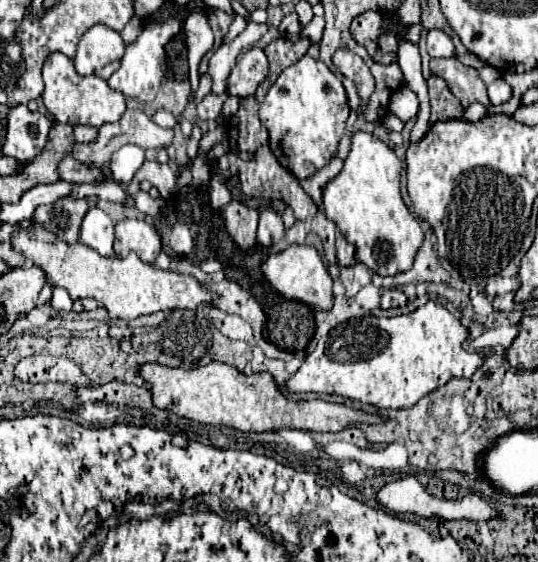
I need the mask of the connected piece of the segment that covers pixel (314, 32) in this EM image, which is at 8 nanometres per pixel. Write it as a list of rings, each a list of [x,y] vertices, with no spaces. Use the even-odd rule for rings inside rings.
[[[314,17],[304,29],[302,29],[302,35],[314,39],[316,43],[322,39],[322,31],[324,31],[324,19],[322,17]]]

